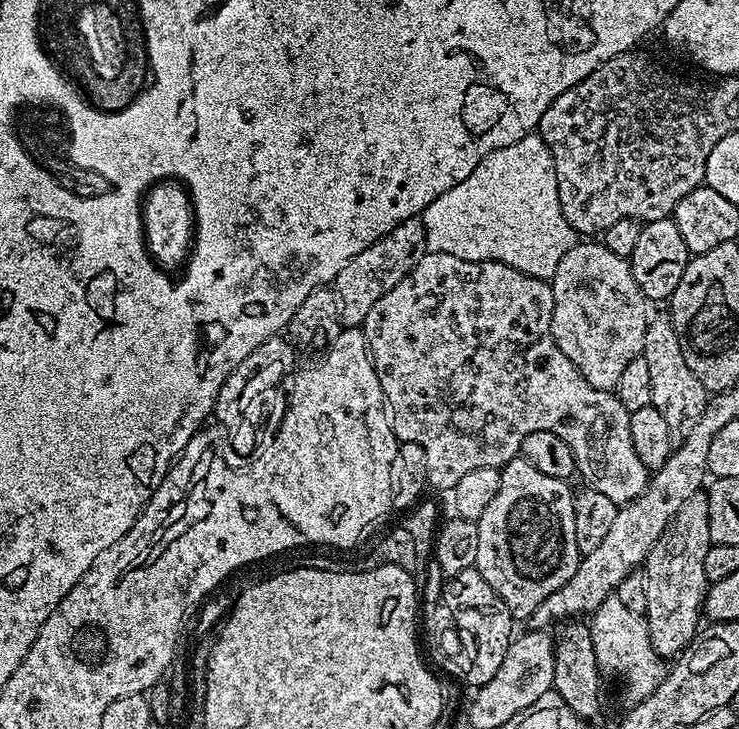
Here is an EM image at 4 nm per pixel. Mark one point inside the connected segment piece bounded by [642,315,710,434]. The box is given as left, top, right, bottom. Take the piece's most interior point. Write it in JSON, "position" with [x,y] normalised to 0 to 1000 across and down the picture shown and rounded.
{"position":[915,540]}

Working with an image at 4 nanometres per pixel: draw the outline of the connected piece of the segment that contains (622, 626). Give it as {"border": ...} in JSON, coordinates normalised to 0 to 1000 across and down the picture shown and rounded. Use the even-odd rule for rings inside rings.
{"border":[[[829,815],[809,831],[806,840],[800,841],[798,860],[801,878],[806,882],[806,905],[819,923],[829,922],[831,926],[839,927],[839,938],[850,953],[848,964],[858,967],[880,957],[880,952],[885,952],[885,947],[890,947],[890,941],[899,933],[901,911],[882,889],[876,849],[867,841],[847,837],[847,831],[842,831],[842,826]]]}

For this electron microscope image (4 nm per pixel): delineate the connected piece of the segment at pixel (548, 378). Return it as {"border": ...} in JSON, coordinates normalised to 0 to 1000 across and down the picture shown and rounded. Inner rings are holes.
{"border":[[[597,346],[574,347],[572,354],[560,365],[560,370],[533,398],[517,403],[512,414],[495,431],[490,454],[498,471],[498,483],[503,488],[503,501],[512,513],[512,524],[517,529],[517,540],[522,550],[522,558],[528,567],[530,588],[537,605],[560,606],[571,612],[571,623],[576,623],[576,656],[581,671],[591,669],[593,674],[605,676],[620,667],[621,658],[636,645],[652,645],[654,642],[681,642],[682,638],[704,626],[706,601],[712,595],[723,595],[723,590],[739,590],[744,595],[755,595],[766,612],[777,623],[779,646],[783,657],[790,657],[792,665],[809,672],[809,678],[820,678],[825,689],[843,694],[863,683],[874,672],[880,643],[863,628],[863,620],[858,617],[858,601],[853,601],[853,573],[855,568],[836,551],[832,536],[820,532],[805,532],[788,519],[788,513],[755,480],[755,469],[750,469],[747,457],[747,427],[750,425],[750,403],[743,385],[729,384],[717,376],[706,376],[690,365],[685,365],[673,357],[627,357],[614,354],[614,348],[598,348]]]}

